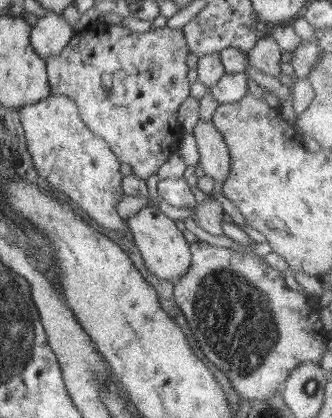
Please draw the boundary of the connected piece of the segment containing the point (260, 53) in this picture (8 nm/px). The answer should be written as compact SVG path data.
M265 36L253 42L254 47L247 52L251 66L261 70L266 76L271 75L284 79L281 74L282 50L272 36Z

